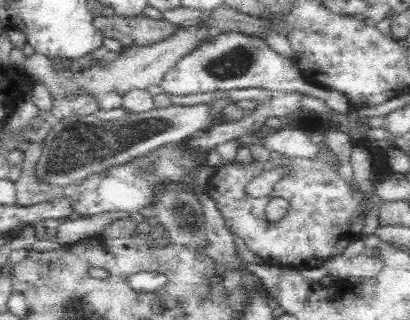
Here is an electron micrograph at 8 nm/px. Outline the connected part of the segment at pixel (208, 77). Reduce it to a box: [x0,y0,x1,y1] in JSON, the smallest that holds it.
[160,29,354,114]

